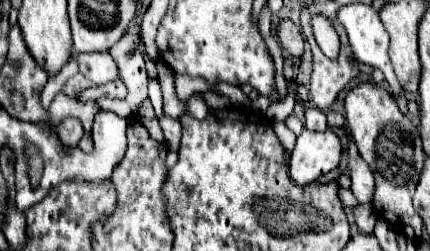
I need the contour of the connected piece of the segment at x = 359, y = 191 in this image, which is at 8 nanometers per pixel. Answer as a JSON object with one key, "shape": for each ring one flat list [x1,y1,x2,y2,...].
{"shape":[[343,129,345,137,349,139,349,147,347,147,347,153,349,153,349,177,351,177,351,191,353,195,357,197,359,203,371,203,373,199,373,173,371,169,367,167,367,163,361,159,359,151,357,151,357,145,355,141,347,135,347,131]]}

